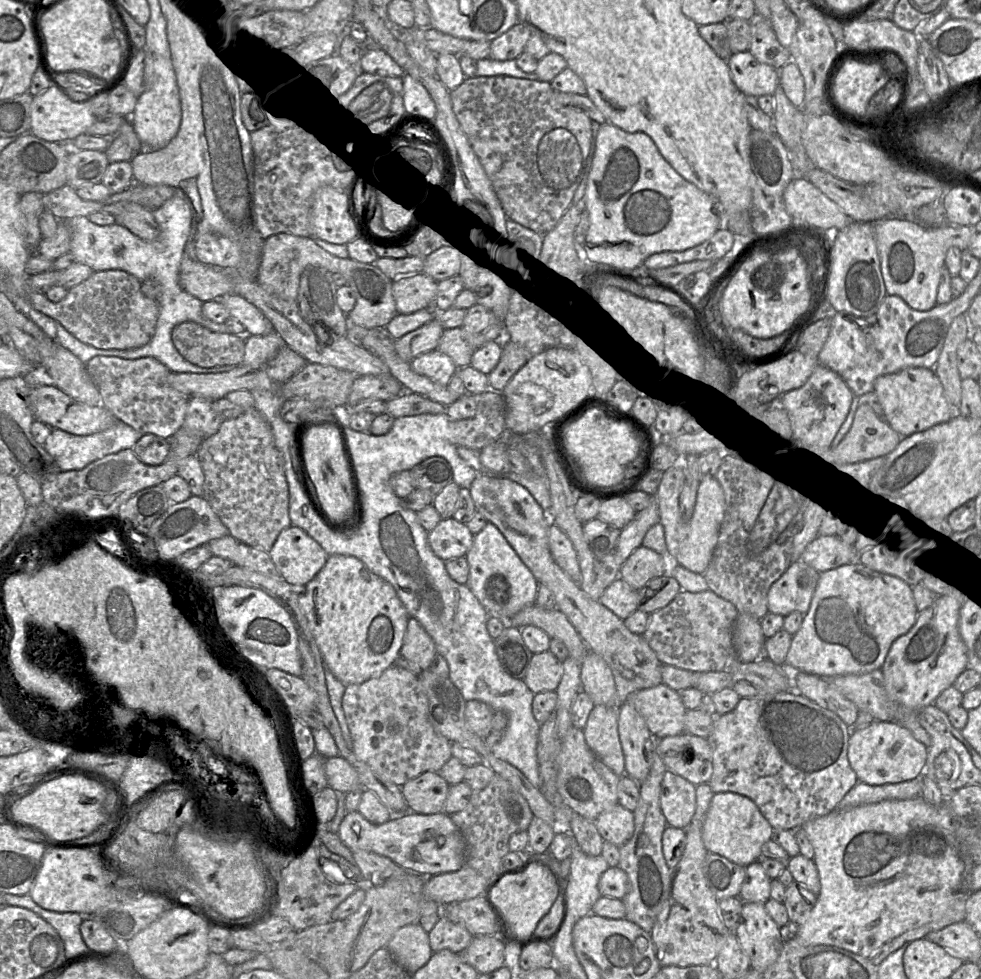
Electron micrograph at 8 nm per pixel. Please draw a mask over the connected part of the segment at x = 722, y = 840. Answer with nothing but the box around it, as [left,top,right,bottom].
[702,793,774,867]

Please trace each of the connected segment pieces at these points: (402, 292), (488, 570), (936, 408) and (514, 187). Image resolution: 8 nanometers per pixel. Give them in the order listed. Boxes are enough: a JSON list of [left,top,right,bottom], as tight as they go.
[[392,272,437,314],[465,522,538,621],[873,367,954,437],[450,76,592,237]]

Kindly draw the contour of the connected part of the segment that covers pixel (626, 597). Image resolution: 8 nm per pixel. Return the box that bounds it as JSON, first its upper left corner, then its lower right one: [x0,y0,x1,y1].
[598,577,640,620]

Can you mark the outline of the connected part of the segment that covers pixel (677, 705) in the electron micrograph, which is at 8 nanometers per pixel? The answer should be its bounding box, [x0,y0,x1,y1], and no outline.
[628,683,687,739]

